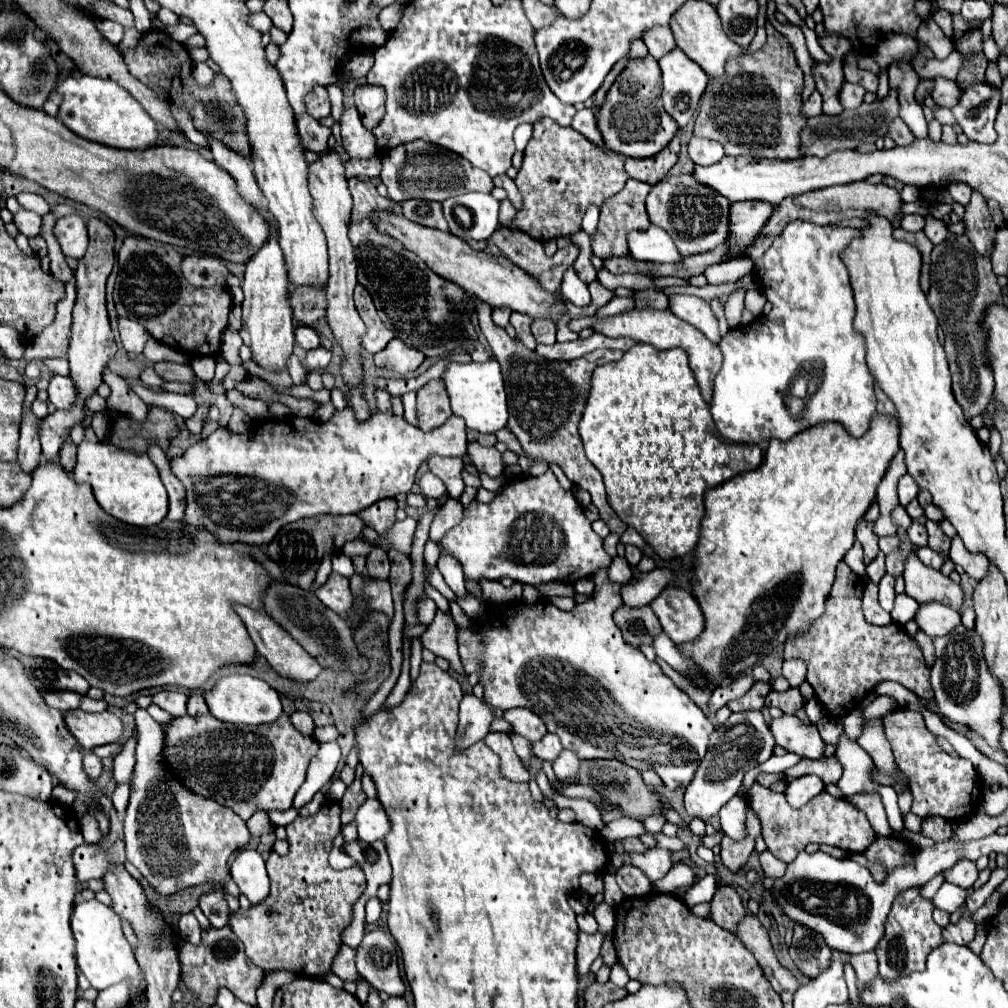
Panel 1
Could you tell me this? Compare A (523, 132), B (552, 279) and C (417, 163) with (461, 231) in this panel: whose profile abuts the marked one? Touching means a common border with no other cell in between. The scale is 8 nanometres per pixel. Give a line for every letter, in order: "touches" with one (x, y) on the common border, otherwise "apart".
A: apart
B: touches (492, 233)
C: touches (464, 193)

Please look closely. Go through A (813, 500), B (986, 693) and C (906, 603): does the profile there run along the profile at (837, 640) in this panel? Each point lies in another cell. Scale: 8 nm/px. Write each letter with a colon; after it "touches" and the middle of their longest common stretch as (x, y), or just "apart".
A: touches (824, 601)
B: touches (930, 683)
C: touches (898, 624)

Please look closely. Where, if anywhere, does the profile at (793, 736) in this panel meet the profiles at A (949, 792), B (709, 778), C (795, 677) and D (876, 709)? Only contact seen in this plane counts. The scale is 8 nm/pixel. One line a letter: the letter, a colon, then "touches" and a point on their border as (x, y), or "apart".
A: apart
B: touches (771, 734)
C: apart
D: apart

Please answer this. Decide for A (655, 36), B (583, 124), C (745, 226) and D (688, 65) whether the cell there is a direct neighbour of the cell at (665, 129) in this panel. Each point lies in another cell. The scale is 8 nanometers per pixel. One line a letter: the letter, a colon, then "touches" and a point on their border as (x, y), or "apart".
A: touches (652, 56)
B: touches (600, 131)
C: apart
D: touches (662, 99)

